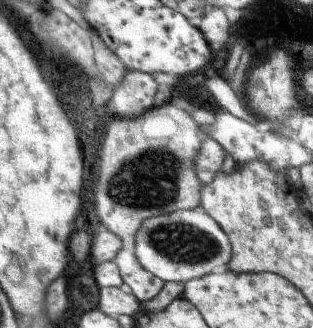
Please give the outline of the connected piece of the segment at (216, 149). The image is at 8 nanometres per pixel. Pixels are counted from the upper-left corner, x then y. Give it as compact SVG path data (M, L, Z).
M211 136L205 137L201 152L195 158L195 172L199 174L199 180L203 182L203 185L211 184L215 180L215 176L221 172L226 153L225 148L218 140Z

